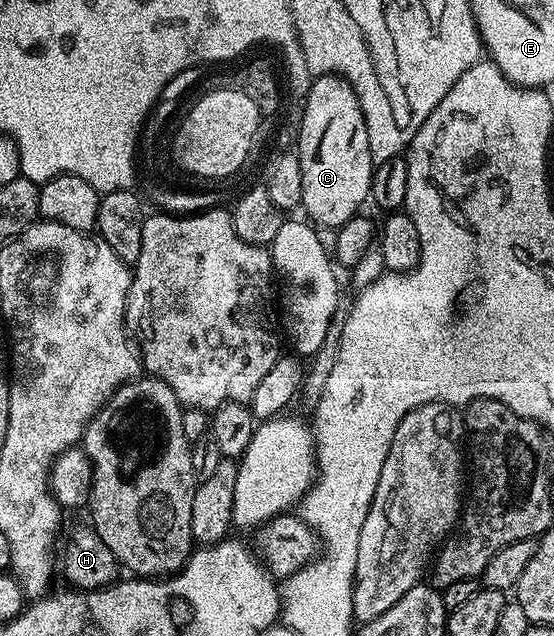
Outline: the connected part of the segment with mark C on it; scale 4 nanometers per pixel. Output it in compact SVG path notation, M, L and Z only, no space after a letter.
M332 74L330 76L315 76L314 79L312 79L308 101L305 105L304 120L301 122L297 155L299 157L299 165L301 166L301 186L303 187L303 202L301 208L302 211L307 211L307 213L305 213L306 219L310 221L312 225L318 226L320 229L331 228L330 230L338 230L341 225L345 222L349 222L356 216L360 209L362 209L359 207L361 207L363 203L365 205L368 203L371 195L371 173L373 171L373 161L371 158L371 151L369 150L369 134L365 126L361 102L357 98L357 94L352 90L351 83L344 77Z

